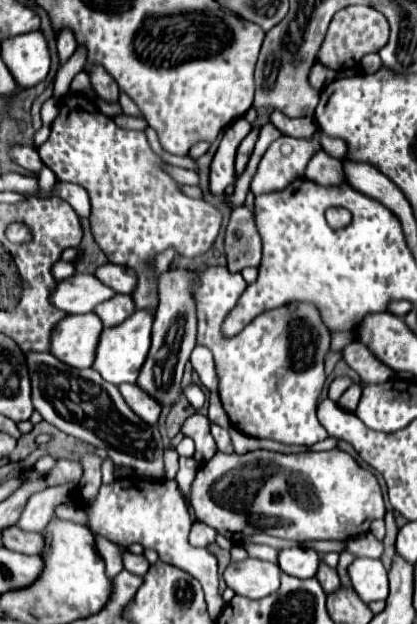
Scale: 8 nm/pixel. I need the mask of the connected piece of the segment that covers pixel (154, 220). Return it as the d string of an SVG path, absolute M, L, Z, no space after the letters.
M70 93L60 101L60 113L52 123L52 133L44 145L38 147L38 153L46 167L50 167L60 181L76 183L88 191L90 197L90 227L96 243L104 251L110 263L124 265L136 271L136 289L132 293L136 309L150 309L156 313L158 307L158 285L154 271L146 271L146 259L154 259L158 251L174 247L176 253L186 257L196 257L206 253L218 231L220 231L220 213L216 207L206 201L194 201L180 191L180 185L162 171L162 159L150 149L146 135L142 131L126 131L114 125L110 117L100 113L84 93Z

